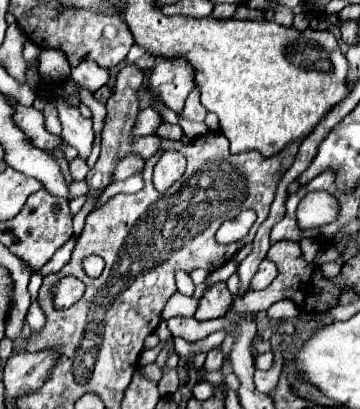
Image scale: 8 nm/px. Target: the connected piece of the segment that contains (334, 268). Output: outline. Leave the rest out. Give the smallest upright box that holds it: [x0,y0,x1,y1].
[319,258,343,280]

